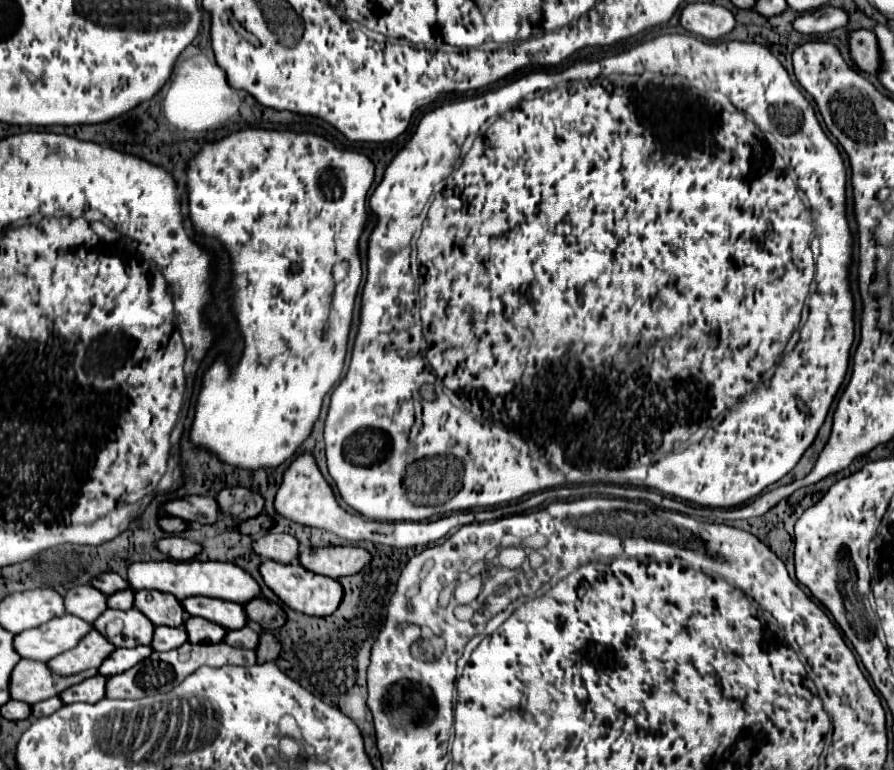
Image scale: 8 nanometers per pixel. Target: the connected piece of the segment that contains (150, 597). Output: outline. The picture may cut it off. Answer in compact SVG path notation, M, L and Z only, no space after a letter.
M137 590L135 608L141 610L155 626L181 626L183 608L181 602L165 592L157 590Z

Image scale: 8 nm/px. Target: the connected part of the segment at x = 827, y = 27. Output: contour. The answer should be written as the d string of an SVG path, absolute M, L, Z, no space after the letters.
M821 6L809 14L799 16L793 22L793 28L801 34L825 34L847 26L847 22L849 22L847 10L835 8L835 6Z

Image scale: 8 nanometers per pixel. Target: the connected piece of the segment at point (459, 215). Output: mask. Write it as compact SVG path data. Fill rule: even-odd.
M687 33L660 35L601 60L579 61L557 74L535 70L499 89L439 106L421 118L413 138L391 160L383 180L369 198L369 210L375 218L375 226L367 244L367 280L361 296L359 328L353 342L349 370L345 380L341 380L333 390L325 418L325 454L329 474L335 480L341 498L365 518L421 522L433 514L491 508L561 484L587 482L645 486L709 508L739 506L761 494L767 486L775 484L797 466L825 422L829 406L847 374L855 324L853 298L847 280L853 240L845 218L843 158L817 122L811 104L791 82L787 70L769 48L756 42L707 42ZM471 132L479 132L479 136L473 142L475 146L471 148L471 154L461 158L461 144ZM776 143L783 146L789 160L783 160L771 150ZM437 182L445 182L445 186L435 194L435 204L431 204L423 222L423 232L415 242L415 260L411 260L411 242L419 230L423 208L427 206ZM827 234L837 234L839 246L829 246L835 244L835 240ZM814 277L817 288L813 290L813 296L809 296L809 318L801 328L795 348L783 356L783 348L801 320L801 310L807 294L810 294ZM417 284L421 301L419 310L423 318L421 326L425 326L425 330L415 326L413 318ZM423 332L439 340L437 352L441 350L445 362L441 366L445 368L445 376L441 380L457 394L461 408L453 402L439 404L439 394L435 402L419 396L421 386L427 384L427 380L435 380L433 368L427 362L427 340L423 338ZM773 364L777 364L775 378L761 382L763 374L767 374ZM461 464L461 488L457 488L457 482L445 484L447 480L457 480L457 468L461 468ZM455 490L457 500L437 500L449 492L453 496Z

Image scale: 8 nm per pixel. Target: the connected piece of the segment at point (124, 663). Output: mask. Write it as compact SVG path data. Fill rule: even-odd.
M137 646L137 648L117 648L99 668L99 674L103 676L115 676L121 674L129 668L133 668L135 664L143 662L145 658L149 658L153 652L151 646Z

